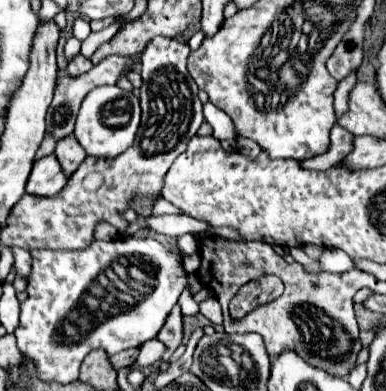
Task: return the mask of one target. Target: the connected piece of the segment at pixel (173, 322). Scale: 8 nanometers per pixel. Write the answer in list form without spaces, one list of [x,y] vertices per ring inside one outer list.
[[[174,306],[170,316],[166,318],[166,324],[162,326],[162,330],[158,332],[158,340],[166,344],[166,354],[162,356],[164,362],[168,362],[170,354],[180,346],[182,342],[182,312],[180,312],[180,306]]]

